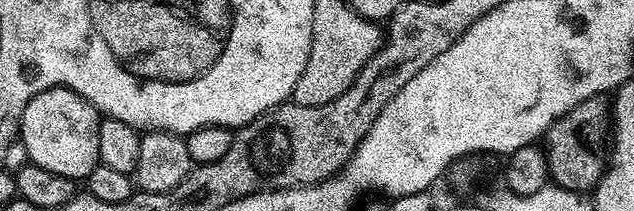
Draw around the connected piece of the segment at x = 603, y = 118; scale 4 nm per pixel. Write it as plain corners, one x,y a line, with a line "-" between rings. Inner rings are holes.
596,94
571,108
543,135
543,149
549,165
549,177
564,190
589,192
601,182
607,169
607,151
611,146
611,102

